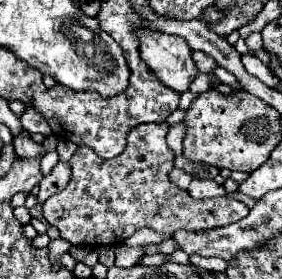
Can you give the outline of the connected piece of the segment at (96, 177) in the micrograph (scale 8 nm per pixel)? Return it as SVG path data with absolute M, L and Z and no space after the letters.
M167 123L131 129L127 149L113 161L101 159L89 147L79 147L69 159L69 185L65 191L49 197L41 207L45 221L55 225L61 231L61 237L71 245L105 247L121 245L141 227L173 235L179 229L205 231L247 217L247 205L237 199L215 197L197 201L169 181L175 155L165 143L167 131Z

